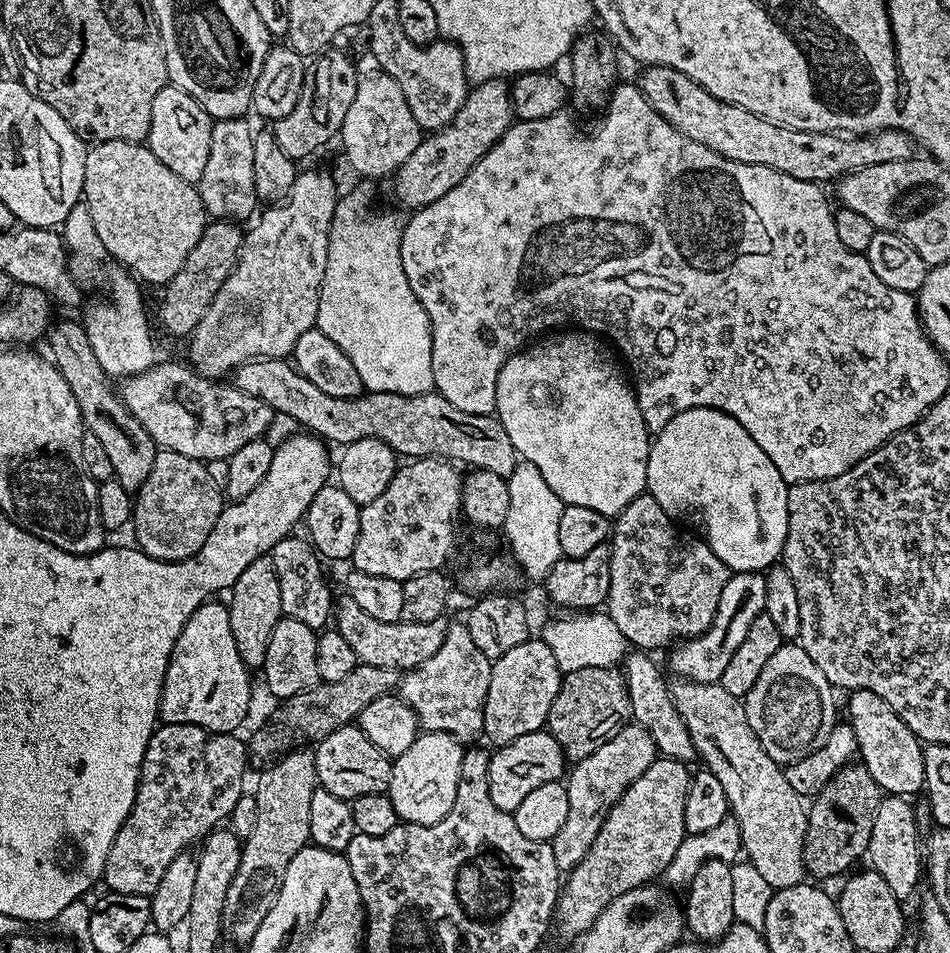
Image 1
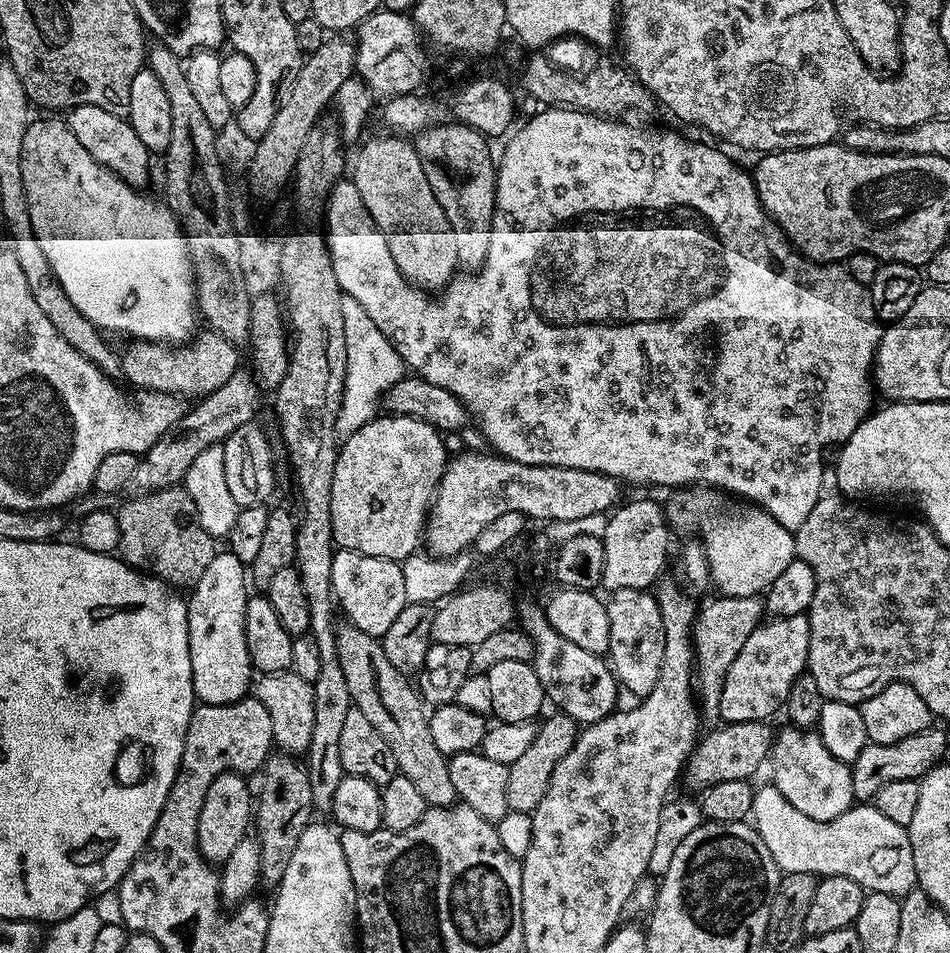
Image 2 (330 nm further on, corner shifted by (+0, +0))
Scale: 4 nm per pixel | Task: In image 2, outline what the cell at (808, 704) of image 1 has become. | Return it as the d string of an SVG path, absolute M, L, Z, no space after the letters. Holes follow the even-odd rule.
M793 726L777 731L772 741L770 768L771 764L771 783L784 795L786 802L790 802L794 810L802 810L806 818L825 824L853 807L851 767L826 750L819 731Z

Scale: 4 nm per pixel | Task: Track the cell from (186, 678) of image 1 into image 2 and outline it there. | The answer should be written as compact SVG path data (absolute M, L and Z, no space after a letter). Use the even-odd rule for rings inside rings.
M231 550L217 551L215 558L202 570L202 578L191 585L192 597L187 597L188 605L188 649L190 650L190 670L200 704L233 704L249 695L254 684L254 669L246 646L246 610L250 589L244 581L246 566Z

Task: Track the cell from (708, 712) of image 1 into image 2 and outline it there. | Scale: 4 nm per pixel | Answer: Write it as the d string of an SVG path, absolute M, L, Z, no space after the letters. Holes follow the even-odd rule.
M618 590L611 593L610 599L606 604L610 618L607 663L619 686L634 690L641 698L649 696L656 685L656 673L660 670L660 653L664 638L662 614L656 597L648 590Z

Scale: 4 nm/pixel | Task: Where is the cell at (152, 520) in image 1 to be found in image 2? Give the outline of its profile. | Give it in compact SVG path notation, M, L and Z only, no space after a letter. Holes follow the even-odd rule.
M183 487L162 488L159 492L149 492L137 495L137 500L128 500L121 508L118 508L118 530L120 531L120 547L118 549L119 559L125 564L142 572L163 580L169 586L180 586L185 584L191 586L202 578L202 570L210 566L215 558L218 545L217 541L196 521L196 507L190 498L190 494L184 491Z

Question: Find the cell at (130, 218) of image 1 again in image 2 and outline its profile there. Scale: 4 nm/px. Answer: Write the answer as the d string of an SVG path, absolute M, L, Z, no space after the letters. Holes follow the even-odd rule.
M78 106L71 109L67 116L66 123L68 129L74 134L74 138L78 138L78 142L82 142L84 149L103 168L110 169L115 176L121 176L126 183L131 184L137 190L145 187L143 184L148 180L150 153L142 142L142 138L138 138L138 134L134 134L131 124L123 115L110 110L102 110L102 106Z

